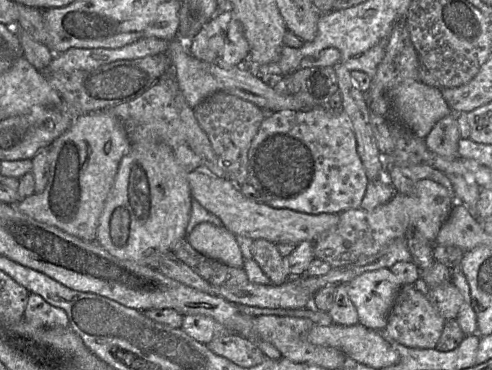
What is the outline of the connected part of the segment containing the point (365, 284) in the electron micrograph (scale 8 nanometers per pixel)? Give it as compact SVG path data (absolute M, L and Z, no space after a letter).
M390 268L366 271L350 280L346 290L357 310L359 323L373 330L384 331L403 285Z

